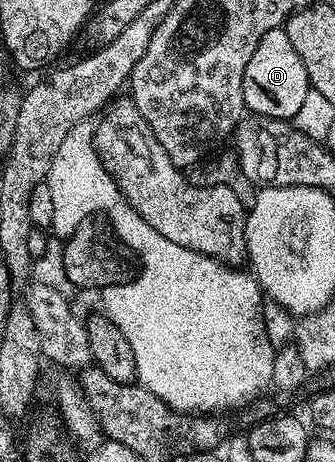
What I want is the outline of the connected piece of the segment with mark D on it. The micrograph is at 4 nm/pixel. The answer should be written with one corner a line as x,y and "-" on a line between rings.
284,28
266,32
266,36
258,40
258,48
254,48
254,56
250,56
244,76
245,107
262,118
295,119
310,89
306,64
298,60
298,52
294,52
294,44
290,44
290,36

